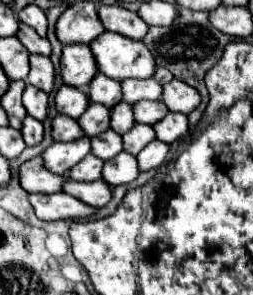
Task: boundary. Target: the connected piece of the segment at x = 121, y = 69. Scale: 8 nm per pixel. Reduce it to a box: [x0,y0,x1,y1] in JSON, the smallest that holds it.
[91,32,155,80]

